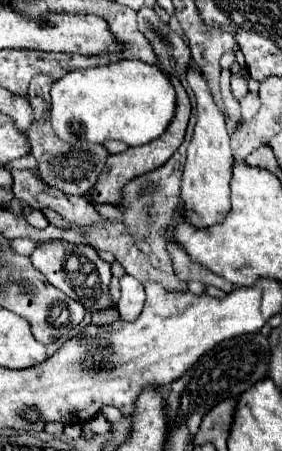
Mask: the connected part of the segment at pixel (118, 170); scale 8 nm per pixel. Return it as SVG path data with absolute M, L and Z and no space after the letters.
M170 77L170 79L172 79L172 85L176 89L176 97L178 97L178 111L176 111L174 121L168 125L166 133L162 137L158 137L156 141L150 141L150 143L146 143L142 147L128 147L124 153L116 153L116 155L108 157L106 167L102 169L98 181L96 181L94 189L92 189L92 199L96 203L118 205L120 199L122 199L122 189L124 189L124 185L128 181L132 181L138 175L144 175L144 173L148 173L148 171L158 169L160 165L164 165L172 157L172 153L176 151L176 143L184 141L184 133L186 133L186 125L188 125L188 115L190 115L190 101L186 99L186 91L184 91L180 79L178 77Z

